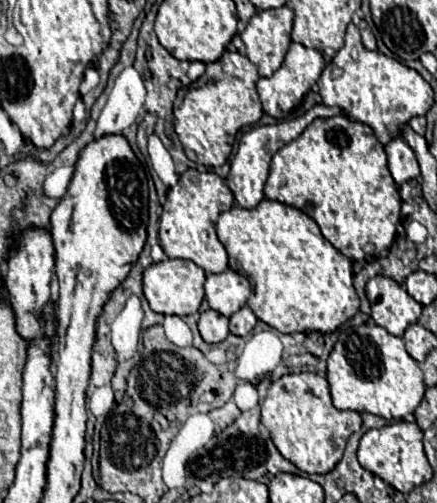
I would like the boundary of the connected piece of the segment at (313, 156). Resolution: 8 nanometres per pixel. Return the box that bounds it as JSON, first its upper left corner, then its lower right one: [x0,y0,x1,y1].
[265,115,401,261]

